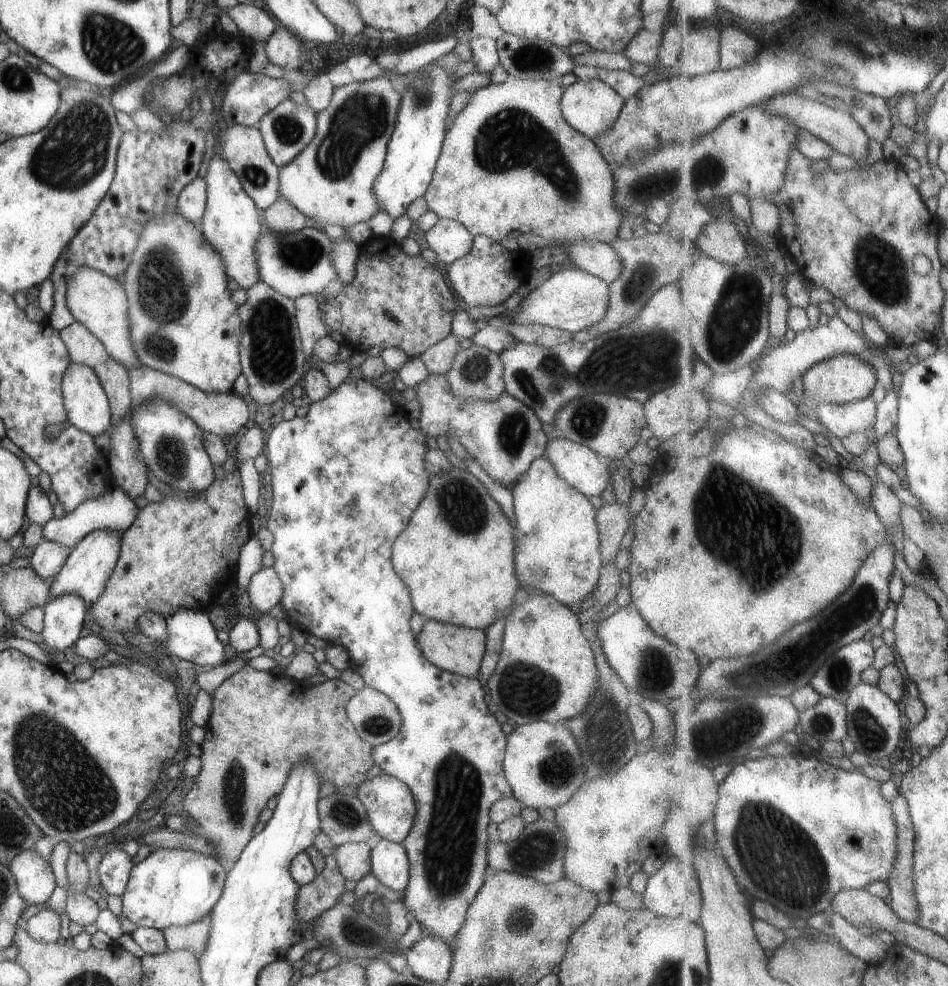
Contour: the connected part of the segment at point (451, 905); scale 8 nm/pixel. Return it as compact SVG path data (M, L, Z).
M362 377L349 382L341 381L340 384L327 392L319 400L313 401L307 413L303 417L293 417L290 420L279 420L271 430L265 434L264 453L267 462L271 465L271 488L272 502L269 506L268 516L264 519L264 527L271 532L273 542L271 544L271 556L273 556L273 568L283 584L283 596L279 603L285 608L285 620L291 629L304 631L313 634L317 638L324 640L327 645L343 646L351 656L351 667L359 674L365 687L372 688L387 696L398 710L401 722L397 734L377 746L371 747L371 760L379 767L381 773L392 776L403 782L413 797L415 804L415 814L413 822L407 836L402 840L408 858L408 881L406 887L401 892L401 901L409 912L413 912L414 920L423 928L425 933L432 937L438 937L446 945L455 948L456 932L461 928L466 917L466 910L471 901L475 898L476 892L481 888L484 877L488 872L486 864L486 850L489 842L485 828L490 821L488 817L489 807L499 799L512 796L509 783L505 780L502 771L502 760L504 748L506 747L506 735L501 731L499 722L487 710L487 705L483 702L485 691L481 687L477 678L462 677L447 671L439 670L433 666L422 655L420 648L415 646L414 634L409 629L409 617L414 612L409 600L409 592L399 580L399 576L393 572L391 564L391 546L395 536L407 526L409 518L417 504L423 498L431 475L425 470L423 457L425 451L429 449L426 436L417 429L414 429L408 421L404 409L399 404L395 404L387 391L382 391L373 382Z

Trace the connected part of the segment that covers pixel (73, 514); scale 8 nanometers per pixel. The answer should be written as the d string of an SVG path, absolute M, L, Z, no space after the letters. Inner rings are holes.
M115 483L108 488L102 495L95 498L85 499L79 502L71 512L65 513L61 518L51 517L42 526L41 536L45 541L55 542L67 550L72 548L79 542L81 534L88 530L103 528L109 532L122 532L134 521L137 515L137 506L133 503L124 492Z

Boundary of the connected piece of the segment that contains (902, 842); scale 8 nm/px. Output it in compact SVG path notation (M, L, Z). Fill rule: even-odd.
M899 793L892 802L898 829L898 859L890 884L891 908L905 922L919 924L921 913L914 881L916 834L910 815L909 801Z

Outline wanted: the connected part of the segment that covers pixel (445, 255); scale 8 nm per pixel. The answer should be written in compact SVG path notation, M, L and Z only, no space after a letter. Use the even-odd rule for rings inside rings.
M438 218L424 236L428 248L435 252L436 260L443 264L463 256L470 249L473 238L462 224L443 218Z

